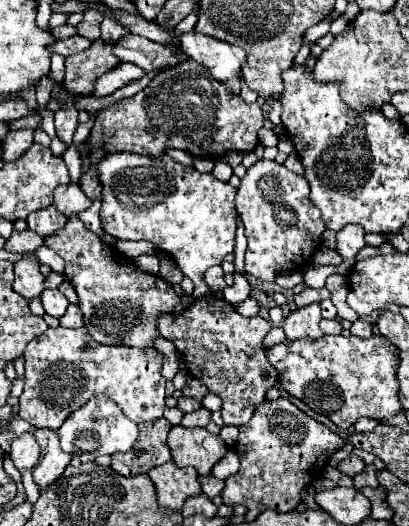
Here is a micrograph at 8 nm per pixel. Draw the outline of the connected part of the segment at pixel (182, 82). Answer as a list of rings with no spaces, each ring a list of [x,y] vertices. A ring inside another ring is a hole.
[[[187,58],[175,68],[157,74],[145,90],[99,112],[87,138],[89,170],[83,172],[79,186],[91,200],[101,200],[103,188],[97,176],[97,164],[113,152],[163,156],[169,148],[179,148],[197,158],[217,160],[231,150],[251,152],[259,144],[257,132],[261,126],[263,112],[257,104],[249,106],[241,96],[229,94],[205,68]]]

